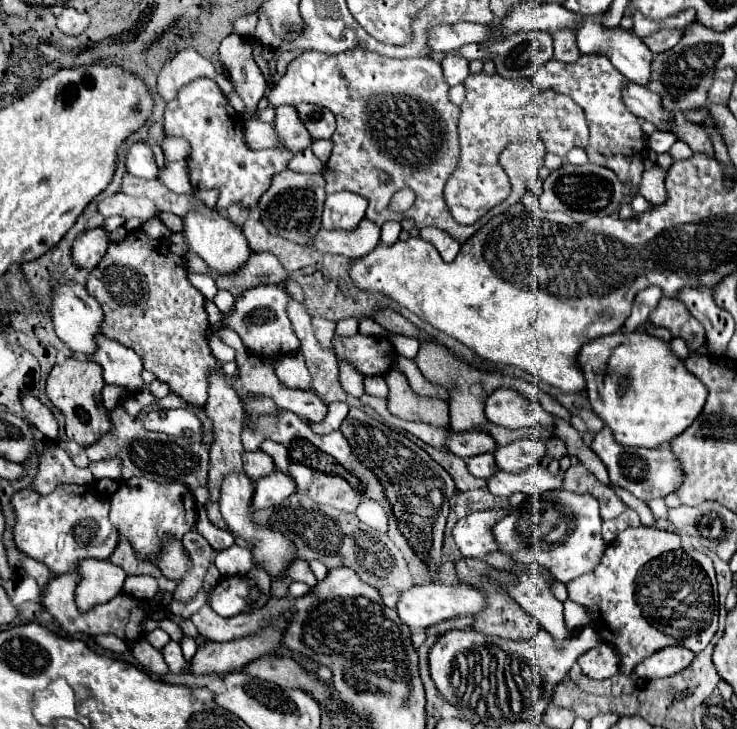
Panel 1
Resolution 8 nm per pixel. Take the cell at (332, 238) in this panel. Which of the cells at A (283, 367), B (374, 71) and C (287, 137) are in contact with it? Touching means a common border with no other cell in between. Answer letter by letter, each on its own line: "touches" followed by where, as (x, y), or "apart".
A: apart
B: touches (372, 221)
C: apart

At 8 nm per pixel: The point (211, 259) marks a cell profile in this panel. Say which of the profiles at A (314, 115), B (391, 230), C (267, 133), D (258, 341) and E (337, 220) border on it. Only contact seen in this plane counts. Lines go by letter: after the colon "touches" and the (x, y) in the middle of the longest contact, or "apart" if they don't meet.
A: apart
B: apart
C: apart
D: apart
E: apart

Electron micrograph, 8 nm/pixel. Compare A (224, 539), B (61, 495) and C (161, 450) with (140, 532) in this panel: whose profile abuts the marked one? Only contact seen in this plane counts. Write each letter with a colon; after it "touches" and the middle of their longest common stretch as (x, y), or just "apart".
A: touches (197, 516)
B: touches (110, 521)
C: touches (159, 482)

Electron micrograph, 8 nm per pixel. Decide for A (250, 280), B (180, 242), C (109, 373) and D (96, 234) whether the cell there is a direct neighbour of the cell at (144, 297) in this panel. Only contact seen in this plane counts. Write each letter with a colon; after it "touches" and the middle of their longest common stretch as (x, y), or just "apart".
A: apart
B: touches (172, 251)
C: touches (126, 346)
D: touches (101, 258)

